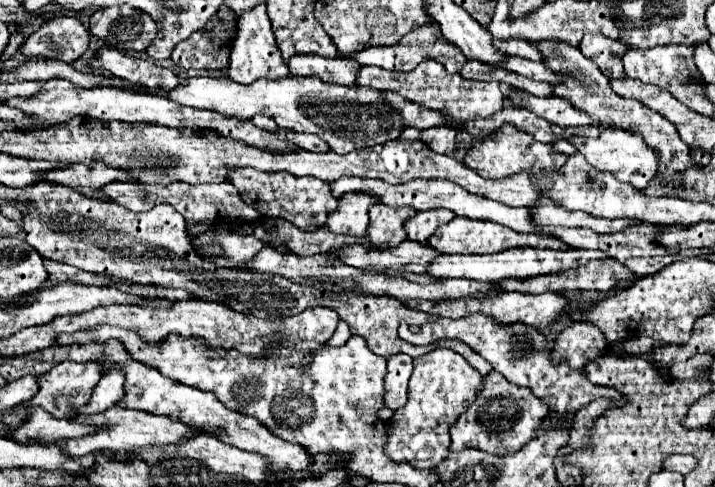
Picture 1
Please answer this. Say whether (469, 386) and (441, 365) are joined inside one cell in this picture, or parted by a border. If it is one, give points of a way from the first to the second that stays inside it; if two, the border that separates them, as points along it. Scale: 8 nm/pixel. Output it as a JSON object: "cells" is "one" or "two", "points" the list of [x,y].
{"cells":"one","points":[[453,374]]}

